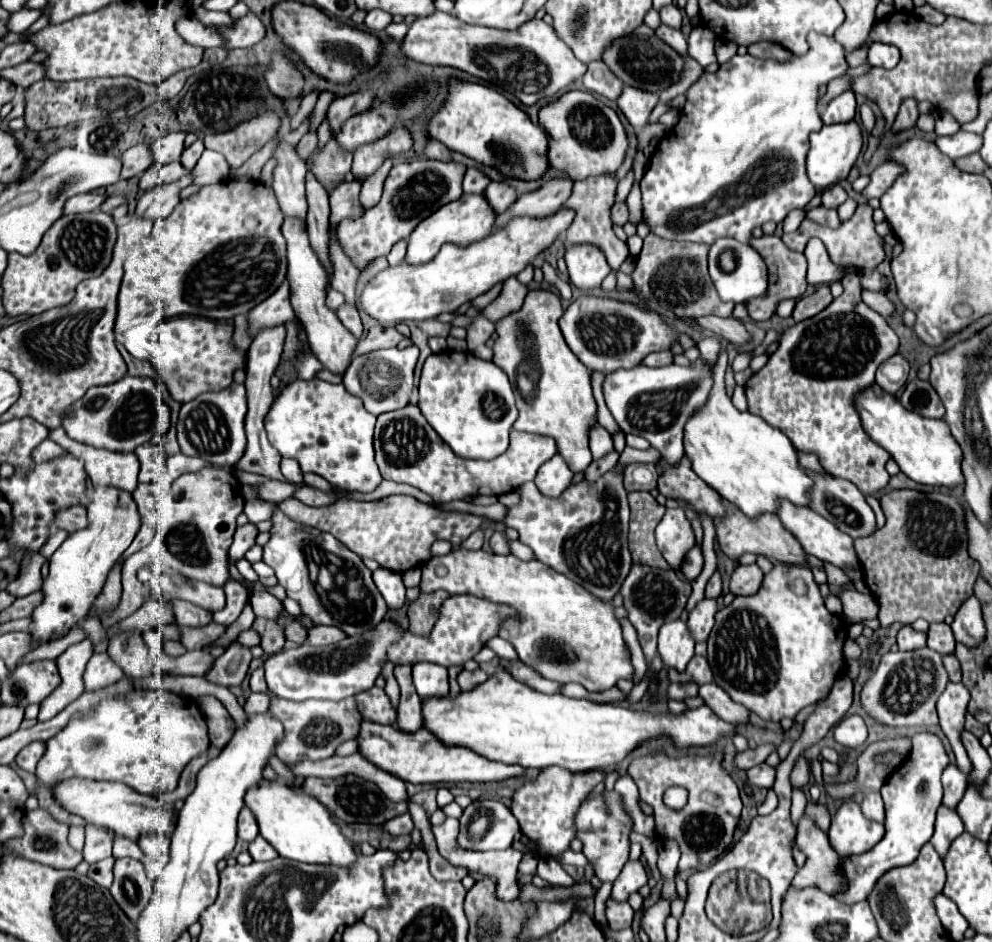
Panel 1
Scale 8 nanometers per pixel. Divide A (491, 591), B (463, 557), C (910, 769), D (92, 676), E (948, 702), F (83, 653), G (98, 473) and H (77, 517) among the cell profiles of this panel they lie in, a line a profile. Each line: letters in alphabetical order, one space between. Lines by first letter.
A B
C
D
E
F
G
H

